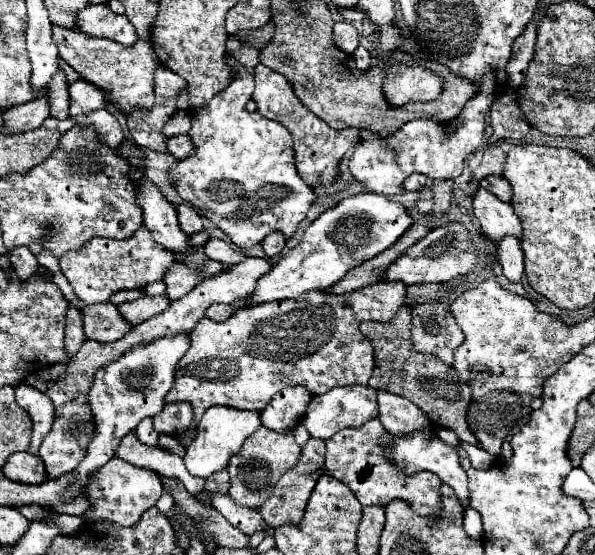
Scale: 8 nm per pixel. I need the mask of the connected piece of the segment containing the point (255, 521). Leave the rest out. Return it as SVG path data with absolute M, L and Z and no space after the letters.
M214 494L212 496L212 506L236 528L240 528L244 534L254 534L256 530L266 530L266 522L260 516L258 510L250 508L240 508L228 494Z

